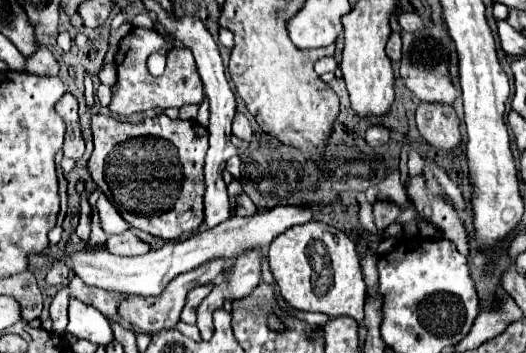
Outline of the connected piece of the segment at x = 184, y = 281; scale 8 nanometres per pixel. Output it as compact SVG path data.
M212 260L210 264L204 264L192 272L184 272L180 276L176 276L168 286L166 290L160 294L160 296L154 296L154 298L144 298L144 296L134 296L134 294L128 294L124 296L124 300L120 302L120 308L118 308L118 314L120 318L124 318L126 322L130 322L136 332L144 332L144 334L158 334L162 330L170 330L174 328L178 322L180 322L180 312L184 308L184 300L186 300L186 294L196 288L196 286L206 286L208 282L214 282L220 272L224 270L224 260Z

